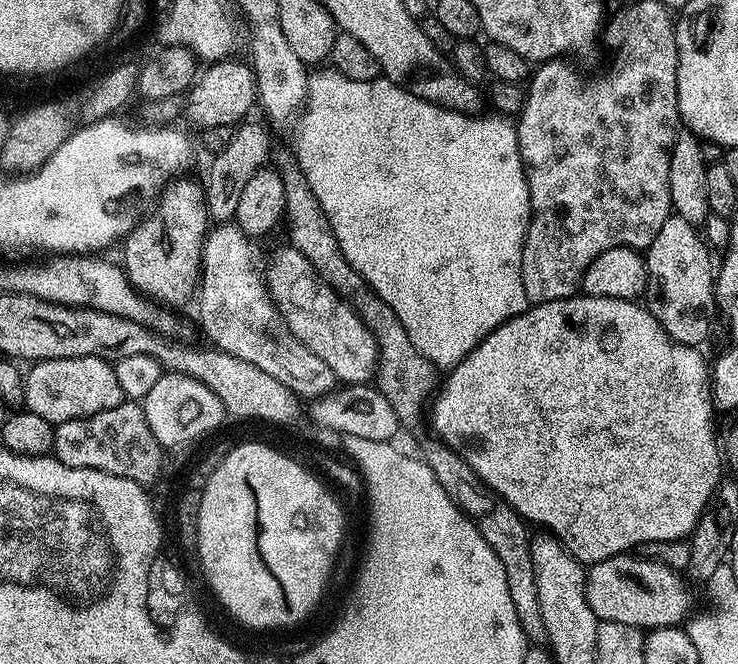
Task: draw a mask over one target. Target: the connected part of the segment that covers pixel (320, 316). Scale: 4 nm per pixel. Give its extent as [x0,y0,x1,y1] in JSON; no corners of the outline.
[266,246,378,385]

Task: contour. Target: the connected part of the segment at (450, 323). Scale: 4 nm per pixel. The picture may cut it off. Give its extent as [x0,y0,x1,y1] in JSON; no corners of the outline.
[295,70,532,370]

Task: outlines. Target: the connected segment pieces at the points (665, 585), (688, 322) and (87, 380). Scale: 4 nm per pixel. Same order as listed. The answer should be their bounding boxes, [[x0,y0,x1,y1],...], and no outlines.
[[586,554,692,630],[646,214,717,345],[23,356,126,426]]

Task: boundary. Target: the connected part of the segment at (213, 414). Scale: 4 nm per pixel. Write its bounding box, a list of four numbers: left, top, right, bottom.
[142,372,226,443]

